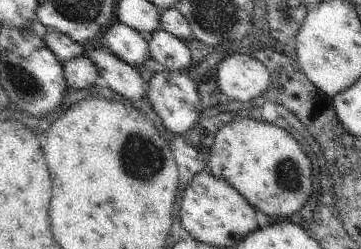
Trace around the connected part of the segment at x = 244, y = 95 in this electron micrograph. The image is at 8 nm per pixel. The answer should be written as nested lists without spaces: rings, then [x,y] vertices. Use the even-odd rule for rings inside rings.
[[[233,54],[218,64],[217,85],[230,100],[263,98],[271,86],[271,76],[265,64],[251,56]]]

